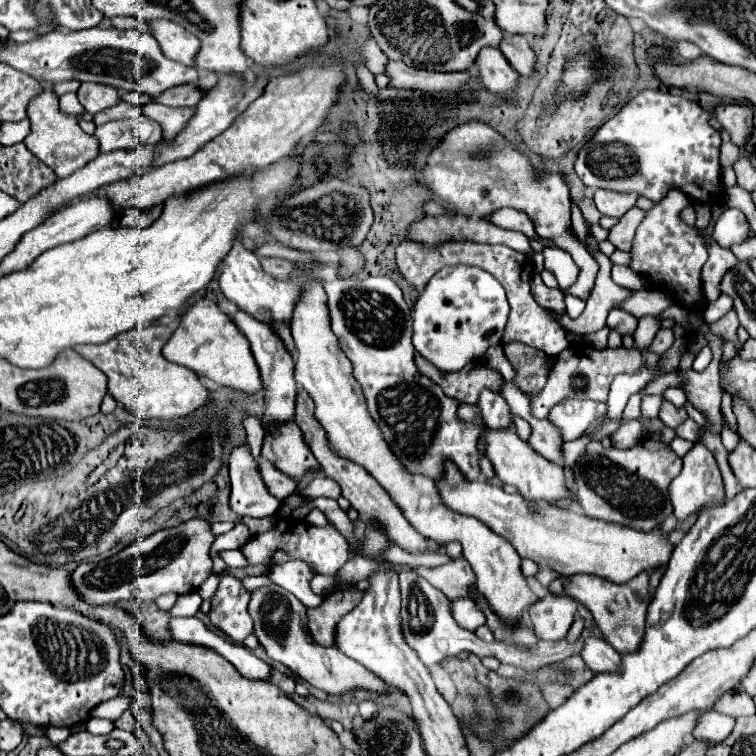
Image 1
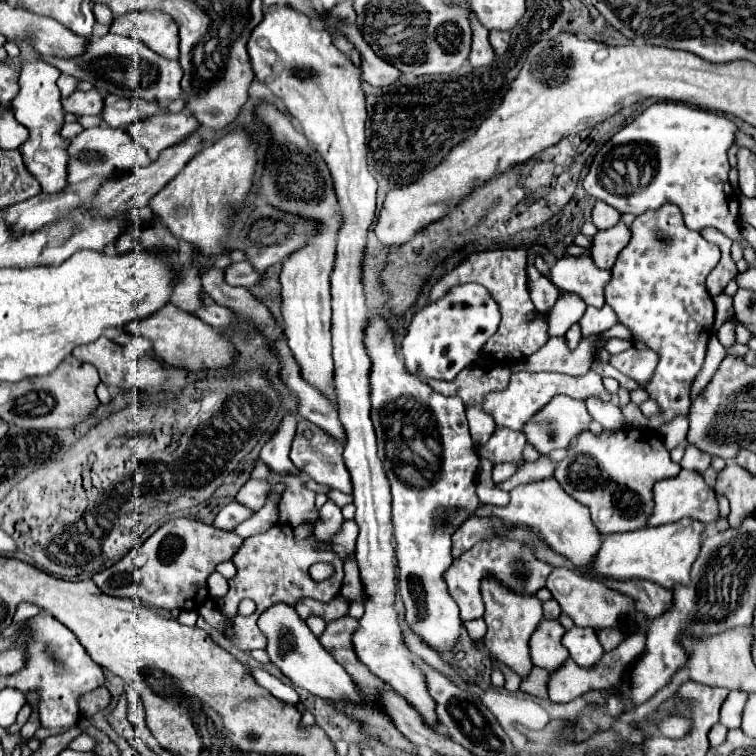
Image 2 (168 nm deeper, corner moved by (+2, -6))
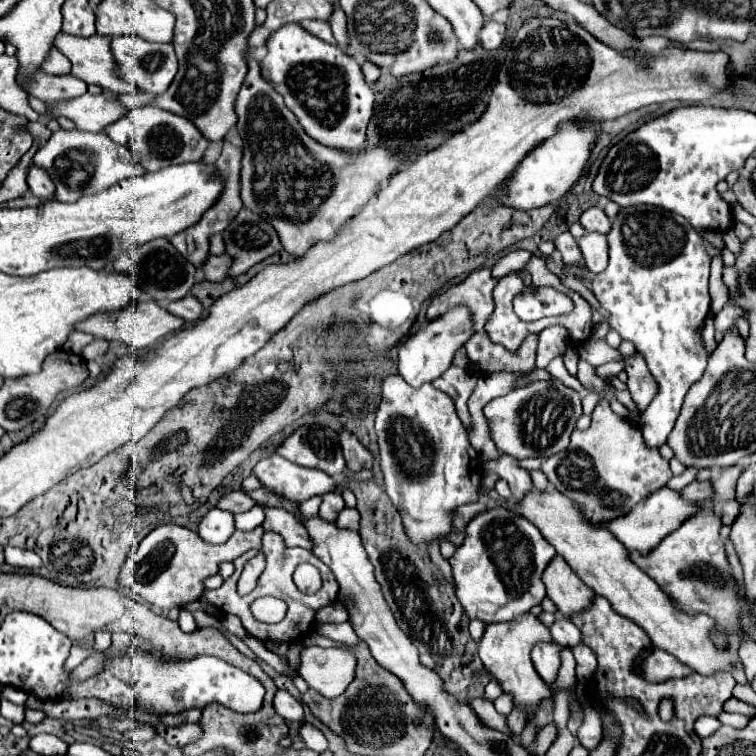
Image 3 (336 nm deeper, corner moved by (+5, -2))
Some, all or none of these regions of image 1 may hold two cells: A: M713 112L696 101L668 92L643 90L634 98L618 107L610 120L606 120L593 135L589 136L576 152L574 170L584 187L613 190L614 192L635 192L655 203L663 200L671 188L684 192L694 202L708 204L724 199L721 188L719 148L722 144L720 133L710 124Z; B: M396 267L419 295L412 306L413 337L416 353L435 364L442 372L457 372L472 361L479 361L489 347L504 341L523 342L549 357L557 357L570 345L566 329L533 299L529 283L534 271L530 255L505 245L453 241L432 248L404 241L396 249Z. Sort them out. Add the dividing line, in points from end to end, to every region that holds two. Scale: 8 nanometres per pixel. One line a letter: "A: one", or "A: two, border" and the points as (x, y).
A: one
B: two, border (420, 291), (445, 265), (464, 263), (482, 267), (505, 290), (509, 312), (503, 341)

